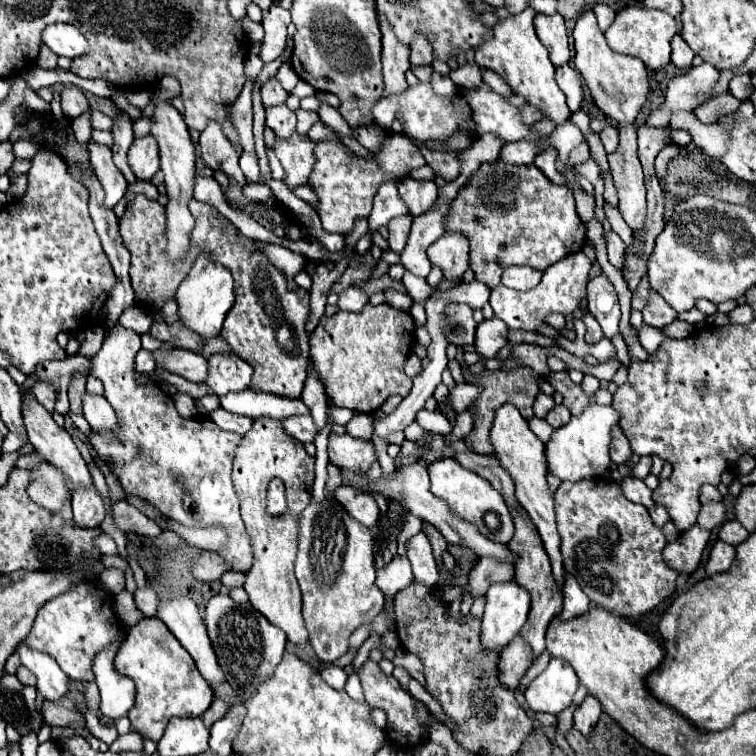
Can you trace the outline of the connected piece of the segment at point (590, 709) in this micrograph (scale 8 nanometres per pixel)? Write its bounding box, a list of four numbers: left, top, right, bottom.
[574,695,604,735]

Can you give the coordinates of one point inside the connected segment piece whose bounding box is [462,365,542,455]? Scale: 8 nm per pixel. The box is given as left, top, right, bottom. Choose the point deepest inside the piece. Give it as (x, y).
(520, 386)

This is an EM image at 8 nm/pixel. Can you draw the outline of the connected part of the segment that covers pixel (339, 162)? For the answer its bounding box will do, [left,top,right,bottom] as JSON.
[310,133,426,233]

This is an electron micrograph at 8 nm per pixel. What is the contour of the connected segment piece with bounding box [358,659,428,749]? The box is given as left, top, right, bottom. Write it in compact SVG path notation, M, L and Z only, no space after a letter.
M366 661L360 671L358 671L358 677L362 681L362 687L364 687L364 697L366 697L366 703L374 709L384 709L386 715L388 715L388 725L386 725L386 731L388 731L388 737L390 741L394 743L396 748L409 749L412 744L419 744L426 740L428 737L428 725L420 725L414 717L414 699L412 695L408 695L400 685L398 681L390 675L384 675L378 667L378 663L374 661Z

